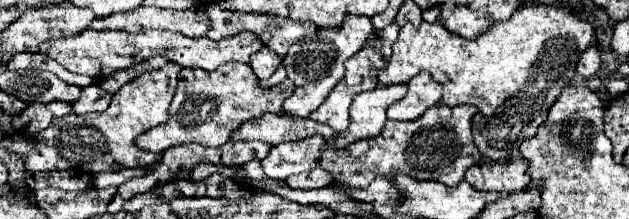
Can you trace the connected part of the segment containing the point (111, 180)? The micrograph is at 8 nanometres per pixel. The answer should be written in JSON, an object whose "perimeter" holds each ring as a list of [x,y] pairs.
{"perimeter":[[[126,169],[126,171],[118,171],[118,173],[96,173],[94,175],[94,185],[96,187],[110,187],[110,185],[120,185],[124,181],[128,181],[130,177],[140,177],[144,175],[146,169]]]}

